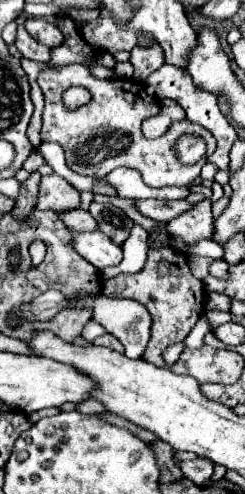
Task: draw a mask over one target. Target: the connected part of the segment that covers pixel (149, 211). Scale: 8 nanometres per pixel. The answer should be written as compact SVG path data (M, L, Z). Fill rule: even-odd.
M135 200L135 208L151 220L169 222L185 212L185 208L191 208L191 204L185 200Z

